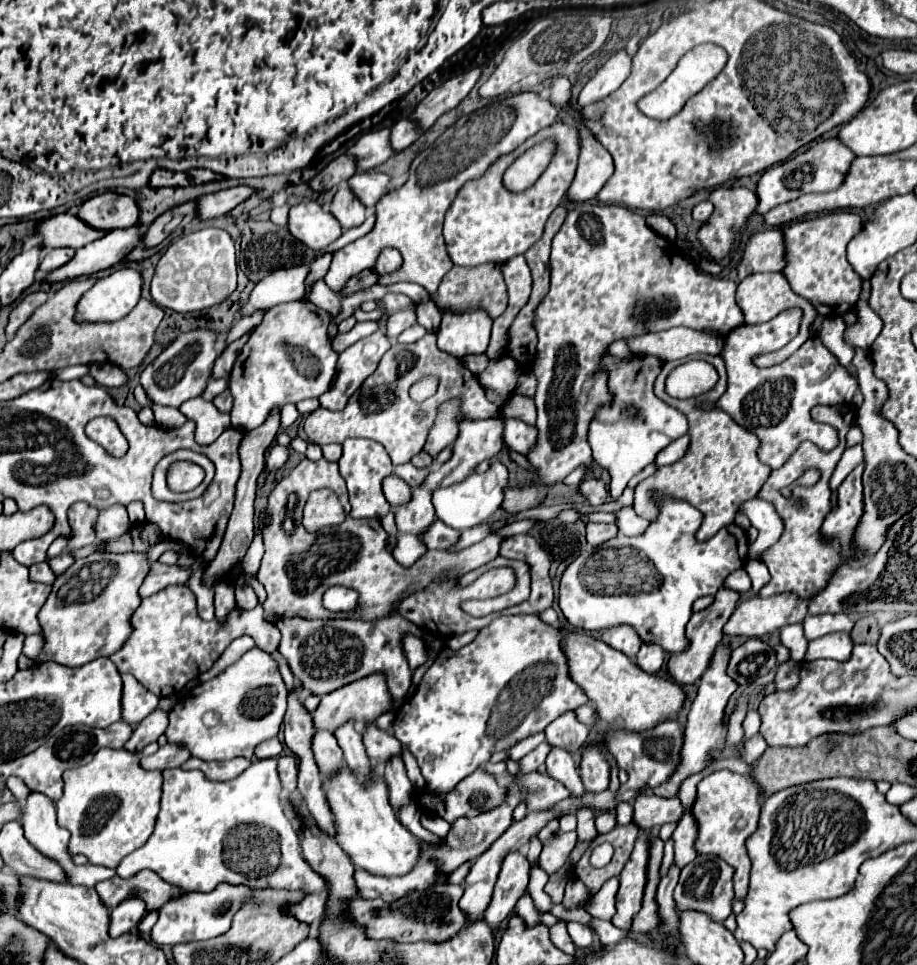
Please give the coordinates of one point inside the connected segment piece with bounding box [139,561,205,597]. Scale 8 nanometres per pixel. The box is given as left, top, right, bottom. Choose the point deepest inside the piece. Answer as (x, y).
(159, 576)

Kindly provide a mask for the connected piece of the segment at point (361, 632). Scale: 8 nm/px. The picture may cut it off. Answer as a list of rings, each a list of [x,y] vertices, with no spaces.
[[[393,605],[393,613],[383,617],[381,621],[361,621],[361,619],[277,619],[275,623],[281,631],[279,653],[285,657],[287,665],[295,679],[299,679],[301,687],[311,695],[327,695],[337,691],[343,685],[369,677],[373,673],[383,673],[389,695],[393,699],[393,713],[407,701],[407,693],[411,687],[411,669],[407,665],[407,657],[403,655],[403,639],[407,633],[423,639],[421,629],[417,629],[411,621],[397,613],[397,605]]]

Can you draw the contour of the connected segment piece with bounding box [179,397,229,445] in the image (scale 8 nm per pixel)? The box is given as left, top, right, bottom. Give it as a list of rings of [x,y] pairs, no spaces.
[[[201,397],[185,401],[179,409],[187,419],[195,421],[198,432],[196,442],[200,445],[213,443],[213,439],[217,439],[219,433],[229,427],[229,415],[223,415],[211,401]]]

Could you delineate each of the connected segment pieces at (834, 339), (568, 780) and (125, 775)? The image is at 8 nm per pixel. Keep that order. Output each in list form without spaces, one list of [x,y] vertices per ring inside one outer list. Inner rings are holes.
[[[841,316],[825,317],[819,337],[823,344],[839,359],[839,363],[843,365],[855,377],[855,369],[851,365],[854,356],[854,346],[847,344],[842,336],[846,329]]]
[[[551,747],[549,757],[547,757],[547,773],[551,777],[559,779],[563,785],[567,785],[567,789],[571,791],[569,797],[581,797],[581,793],[585,793],[581,777],[577,773],[577,765],[569,751]]]
[[[99,749],[91,763],[69,769],[63,775],[65,791],[63,797],[55,803],[57,807],[57,823],[71,833],[69,853],[83,853],[89,863],[103,865],[103,867],[117,867],[119,861],[145,845],[149,835],[155,829],[157,813],[159,813],[159,799],[161,799],[161,771],[145,771],[139,765],[139,753],[127,753],[125,749]]]

